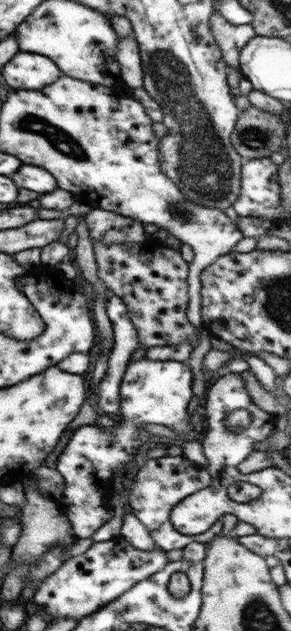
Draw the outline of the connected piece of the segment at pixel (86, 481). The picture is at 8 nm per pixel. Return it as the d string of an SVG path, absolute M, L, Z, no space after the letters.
M148 358L137 359L126 365L125 372L120 380L120 414L116 419L117 425L113 427L97 427L97 425L81 425L74 429L69 441L57 457L55 470L59 476L63 477L64 487L58 493L58 507L65 514L70 522L70 527L74 536L79 538L89 538L99 526L103 526L111 516L112 511L104 503L111 495L111 478L115 470L119 467L125 470L125 466L136 454L137 449L142 441L146 439L143 432L143 424L161 424L175 434L194 438L198 431L194 431L188 423L187 402L191 400L191 382L192 375L189 371L187 362L184 361L161 361L149 360Z

